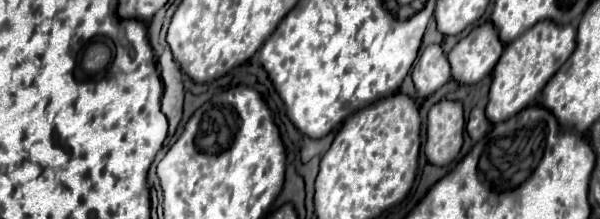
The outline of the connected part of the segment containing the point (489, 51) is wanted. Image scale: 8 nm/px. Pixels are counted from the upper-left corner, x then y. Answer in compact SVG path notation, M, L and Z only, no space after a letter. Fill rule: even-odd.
M491 22L473 28L449 54L453 78L461 84L475 84L487 76L503 52L497 28Z

